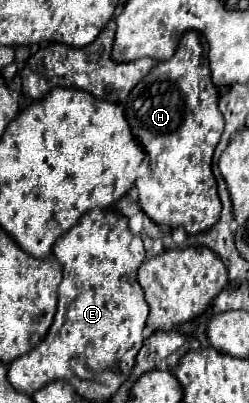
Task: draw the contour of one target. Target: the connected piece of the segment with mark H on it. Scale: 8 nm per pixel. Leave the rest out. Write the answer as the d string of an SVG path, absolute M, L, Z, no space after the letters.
M189 31L179 41L177 53L157 63L139 85L129 93L129 99L125 103L125 117L131 125L131 131L135 139L143 145L145 157L141 163L139 177L135 181L135 187L139 189L139 205L145 211L147 217L151 217L157 225L167 227L183 227L189 235L207 231L213 227L221 215L221 201L217 197L217 183L211 171L211 159L213 151L219 143L219 137L223 133L223 115L217 107L217 89L211 81L211 69L207 59L207 41L201 33Z

